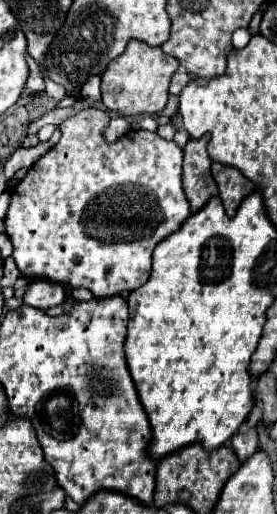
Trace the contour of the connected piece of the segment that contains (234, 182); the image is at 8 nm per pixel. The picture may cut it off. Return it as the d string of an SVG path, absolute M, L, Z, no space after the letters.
M212 162L212 176L218 184L220 198L222 198L222 204L226 208L226 214L234 216L240 202L250 192L254 192L254 184L244 174L240 174L238 168L226 166L226 164L220 164L220 162Z

